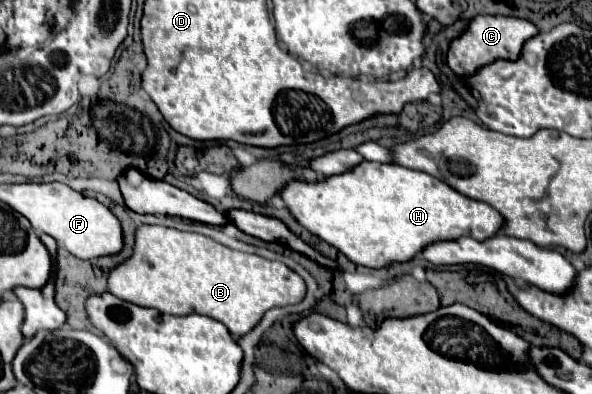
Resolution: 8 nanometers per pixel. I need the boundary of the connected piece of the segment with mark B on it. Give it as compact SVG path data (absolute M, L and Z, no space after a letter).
M143 225L137 229L137 235L135 235L133 257L127 263L115 267L115 271L111 273L109 291L123 301L131 301L139 307L153 307L153 309L159 309L161 313L207 315L211 319L225 323L231 335L243 337L263 319L265 311L273 307L301 303L307 289L305 289L305 281L281 261L269 261L259 255L229 249L225 245L219 245L211 237L205 237L199 233L183 233L171 227L159 227L159 225Z

